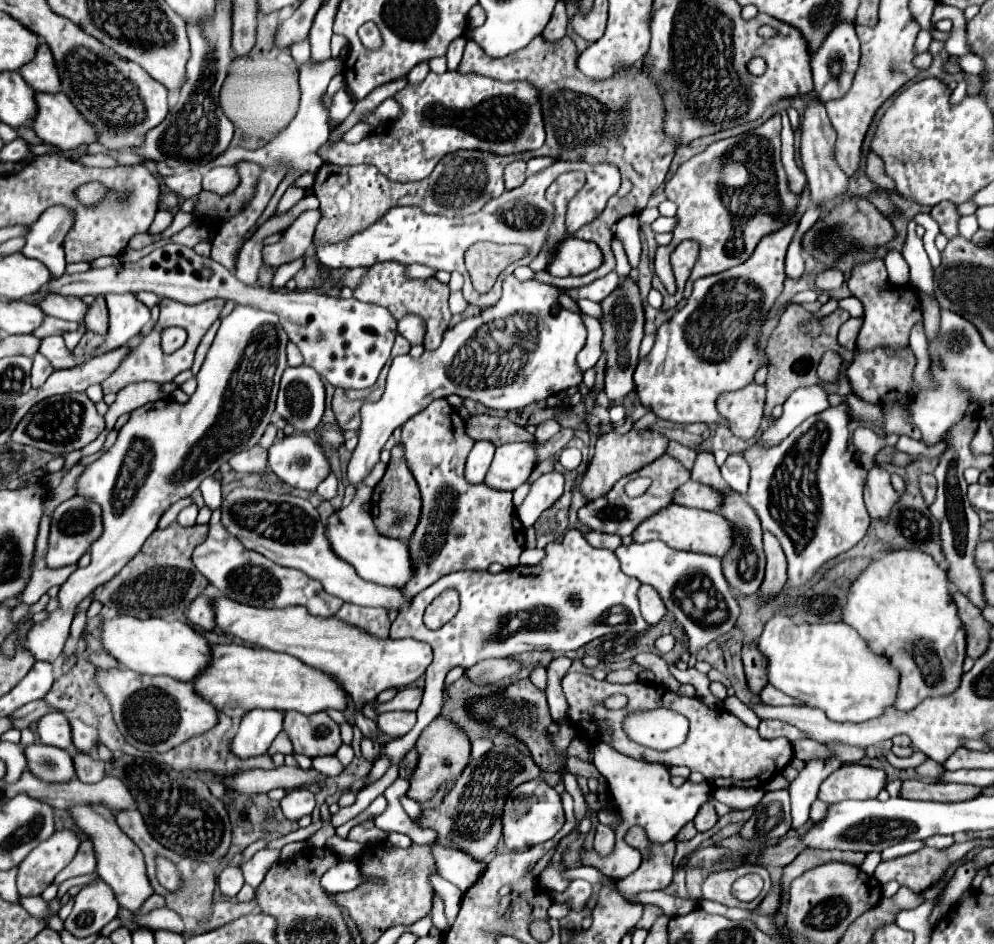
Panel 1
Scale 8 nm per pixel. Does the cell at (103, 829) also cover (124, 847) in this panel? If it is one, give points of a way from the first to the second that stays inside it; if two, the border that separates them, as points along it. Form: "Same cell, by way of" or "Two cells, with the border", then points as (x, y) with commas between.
Same cell, by way of (115, 837)

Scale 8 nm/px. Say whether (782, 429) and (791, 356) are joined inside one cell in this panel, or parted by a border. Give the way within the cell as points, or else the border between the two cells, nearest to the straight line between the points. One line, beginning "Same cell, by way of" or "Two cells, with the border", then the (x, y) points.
Two cells, with the border (783, 405), (791, 397), (791, 394), (795, 390), (798, 390), (799, 388), (808, 388), (809, 386), (816, 386), (821, 384)

